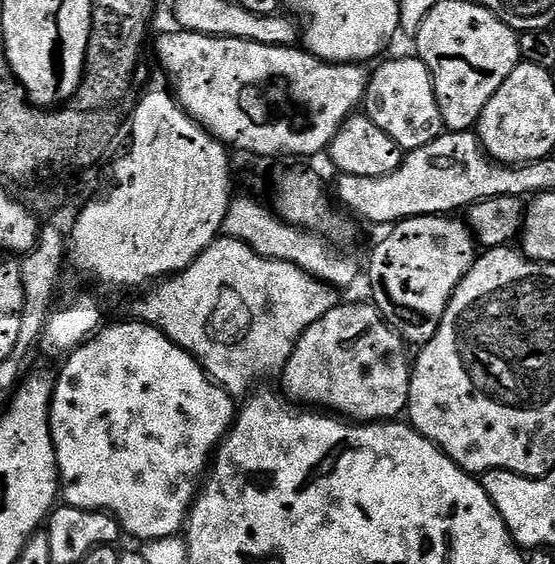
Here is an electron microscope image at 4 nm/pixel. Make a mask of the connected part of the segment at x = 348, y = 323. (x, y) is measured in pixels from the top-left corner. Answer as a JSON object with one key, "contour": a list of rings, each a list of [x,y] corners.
{"contour":[[[365,301],[365,303],[345,303],[342,302],[335,309],[331,309],[331,313],[327,313],[319,321],[315,321],[315,325],[311,325],[299,337],[299,341],[295,345],[295,349],[291,353],[291,357],[287,361],[287,365],[280,372],[279,380],[285,388],[284,394],[288,396],[294,404],[308,405],[313,409],[324,409],[326,412],[332,413],[337,417],[344,417],[349,421],[356,421],[359,423],[379,423],[382,421],[393,421],[398,418],[397,415],[406,410],[409,405],[409,377],[411,374],[411,351],[404,339],[400,335],[396,335],[392,329],[387,325],[387,321],[378,313],[376,307],[372,302]]]}

